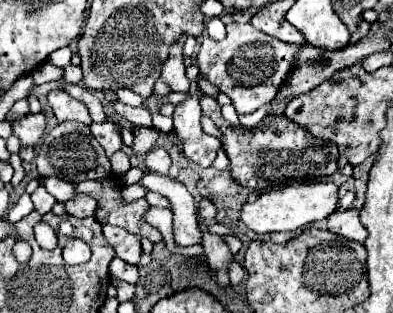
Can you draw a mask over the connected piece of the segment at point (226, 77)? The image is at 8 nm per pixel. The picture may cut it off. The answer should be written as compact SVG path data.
M230 23L226 31L228 33L222 41L212 41L210 37L204 37L200 41L196 63L200 73L232 99L236 113L248 115L274 99L286 75L290 73L294 55L300 47L268 37L266 33L254 29L252 23Z

